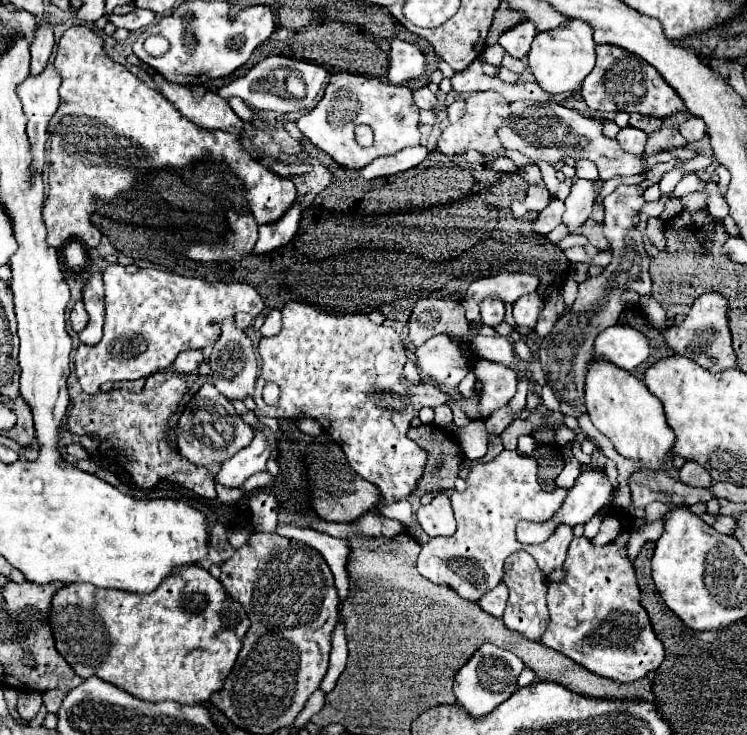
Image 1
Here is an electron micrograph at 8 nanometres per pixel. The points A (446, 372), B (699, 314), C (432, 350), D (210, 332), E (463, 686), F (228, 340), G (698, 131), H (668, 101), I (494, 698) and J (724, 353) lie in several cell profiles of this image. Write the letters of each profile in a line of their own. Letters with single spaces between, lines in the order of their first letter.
A C
B J
D
E I
F
G
H

